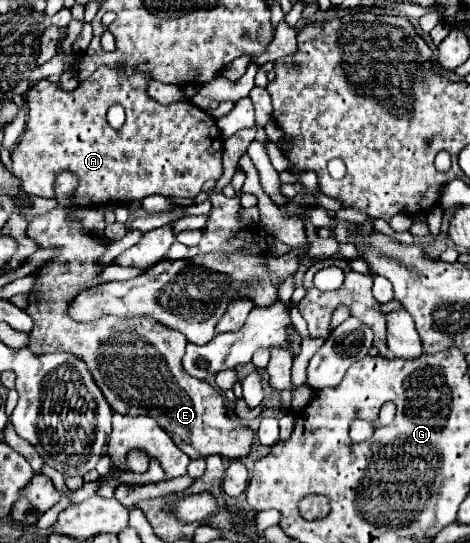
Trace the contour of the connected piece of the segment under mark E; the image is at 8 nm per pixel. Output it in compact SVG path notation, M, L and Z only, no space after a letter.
M62 172L56 180L58 208L44 216L36 216L28 226L28 236L34 238L42 248L60 248L60 254L40 270L40 276L32 288L38 298L32 298L26 310L34 320L34 328L30 332L30 350L34 354L66 350L80 356L88 364L88 370L92 372L114 412L130 416L154 416L158 424L172 436L176 446L192 460L210 454L218 454L226 460L244 458L252 448L254 432L238 424L236 416L226 410L224 398L214 386L184 372L182 356L188 342L184 334L170 330L150 318L104 316L86 324L68 318L68 304L84 288L100 284L96 276L102 268L94 264L98 256L104 254L108 244L104 238L86 234L78 222L66 218L64 208L70 206L68 196L72 196L76 184L78 178L74 174Z

